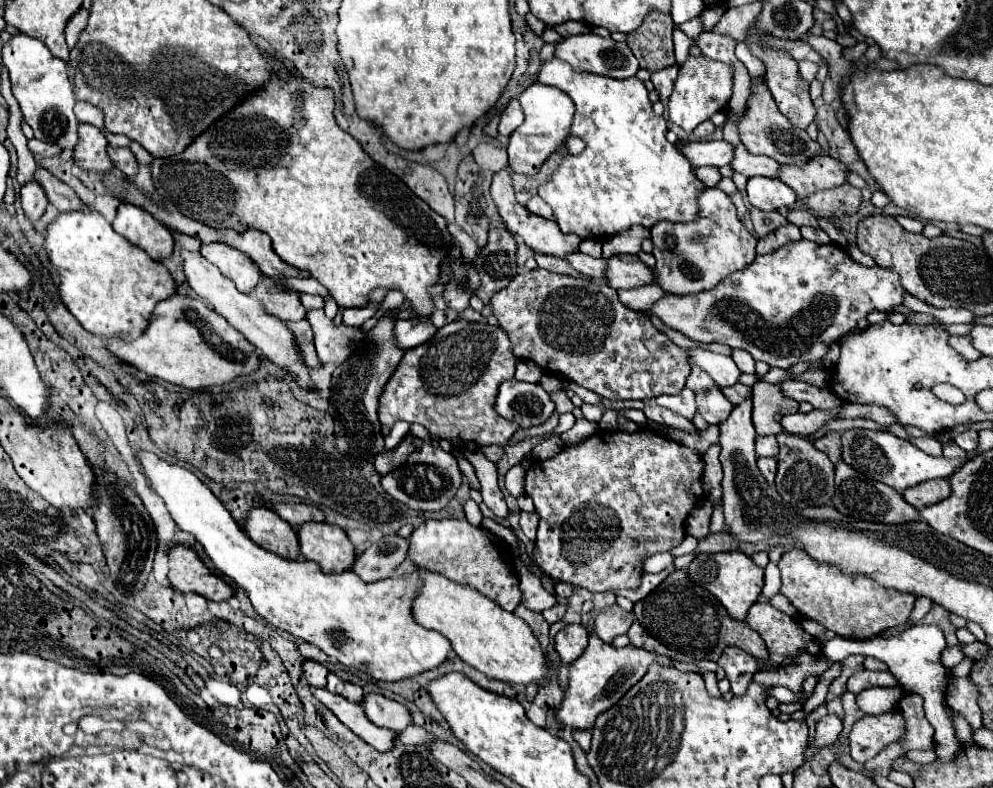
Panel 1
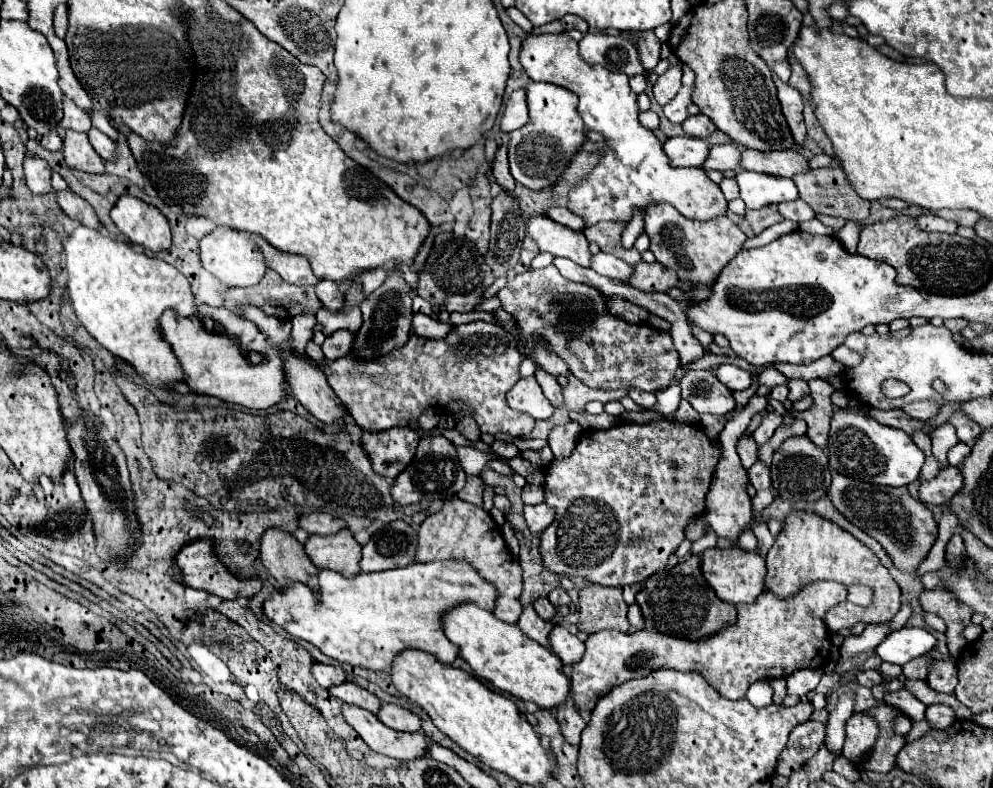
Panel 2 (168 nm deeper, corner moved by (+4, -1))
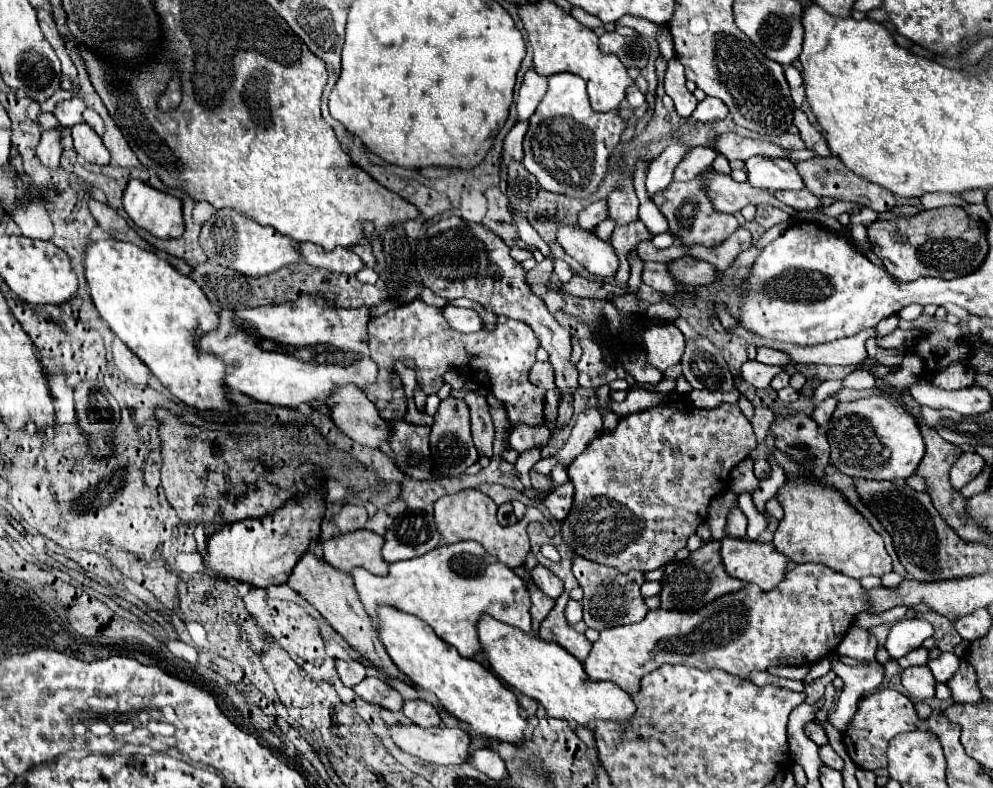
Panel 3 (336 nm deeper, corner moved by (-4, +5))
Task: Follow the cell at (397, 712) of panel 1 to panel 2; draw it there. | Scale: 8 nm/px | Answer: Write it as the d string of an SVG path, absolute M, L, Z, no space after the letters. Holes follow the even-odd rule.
M381 704L379 712L375 714L385 726L399 730L399 732L417 732L421 728L421 720L417 714L395 706L395 704Z

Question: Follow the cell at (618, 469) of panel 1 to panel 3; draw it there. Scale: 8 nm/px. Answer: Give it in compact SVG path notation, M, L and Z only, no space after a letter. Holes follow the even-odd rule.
M689 400L683 402L669 402L665 406L653 406L649 410L641 410L637 414L629 414L623 416L617 424L617 428L613 432L601 432L593 442L589 442L589 446L569 464L567 474L575 486L575 506L569 512L569 516L563 520L561 532L563 532L563 540L567 542L569 550L575 554L581 554L589 560L597 560L601 564L613 566L619 572L629 572L629 570L639 570L639 572L649 572L655 570L667 562L673 560L675 552L685 548L687 538L691 534L695 534L695 528L705 522L707 518L707 508L709 508L709 500L713 496L717 496L719 492L723 492L729 486L729 472L743 460L749 456L749 452L755 448L755 434L753 434L753 426L751 422L741 414L737 404L721 404L713 410L701 410L697 406L693 406Z

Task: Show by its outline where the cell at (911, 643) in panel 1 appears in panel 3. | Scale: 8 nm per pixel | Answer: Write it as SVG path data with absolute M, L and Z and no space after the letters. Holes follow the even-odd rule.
M905 618L893 624L885 648L891 654L891 658L901 658L907 652L919 648L921 642L931 636L933 636L933 626L929 622L919 618Z

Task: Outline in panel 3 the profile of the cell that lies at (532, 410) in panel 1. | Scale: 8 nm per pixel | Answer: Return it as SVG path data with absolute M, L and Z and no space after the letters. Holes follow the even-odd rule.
M535 362L535 366L531 368L531 382L543 390L553 390L555 388L555 372L553 372L551 362Z

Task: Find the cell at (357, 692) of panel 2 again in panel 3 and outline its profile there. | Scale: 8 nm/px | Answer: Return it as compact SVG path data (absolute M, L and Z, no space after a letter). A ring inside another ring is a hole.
M365 678L357 686L353 686L353 690L365 702L383 706L383 708L393 710L393 712L401 710L403 702L405 702L403 696L393 686L389 686L385 680L381 680L381 678Z

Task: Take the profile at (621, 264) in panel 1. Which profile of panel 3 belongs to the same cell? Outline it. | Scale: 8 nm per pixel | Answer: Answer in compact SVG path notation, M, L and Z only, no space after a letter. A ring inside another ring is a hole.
M683 256L675 262L671 262L669 270L673 272L673 276L679 282L683 282L687 286L711 286L711 284L719 282L719 274L717 274L715 266L709 266L709 262L701 262L691 256Z

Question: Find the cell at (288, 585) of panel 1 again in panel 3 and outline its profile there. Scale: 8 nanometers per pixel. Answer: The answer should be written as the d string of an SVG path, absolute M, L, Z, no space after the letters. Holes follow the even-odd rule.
M479 542L443 544L425 556L393 562L389 566L387 576L375 576L365 568L355 568L351 572L351 576L353 576L355 588L359 592L359 598L365 606L365 612L369 614L371 620L375 620L377 602L385 602L389 606L395 606L403 612L409 612L409 614L425 620L441 640L445 640L447 644L457 648L459 654L465 658L471 658L483 650L479 634L477 634L477 622L483 614L491 614L495 620L505 622L509 626L515 626L515 628L523 630L525 634L531 632L531 614L529 614L531 598L529 598L529 590L527 590L525 582L513 570L509 570L509 566L497 562L497 558L493 558Z

